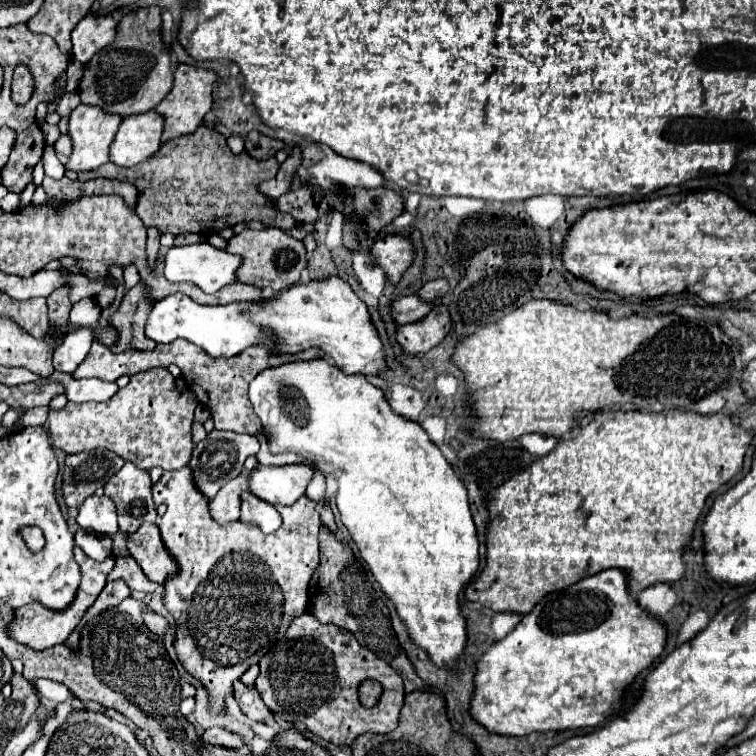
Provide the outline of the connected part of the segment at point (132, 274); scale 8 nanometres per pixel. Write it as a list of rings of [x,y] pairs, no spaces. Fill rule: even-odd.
[[[133,264],[123,270],[123,277],[125,280],[125,294],[140,281],[138,270]]]

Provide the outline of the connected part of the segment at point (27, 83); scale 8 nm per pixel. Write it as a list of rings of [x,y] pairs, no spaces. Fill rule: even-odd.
[[[16,66],[16,70],[14,70],[14,82],[12,82],[12,100],[16,104],[24,104],[32,96],[32,90],[34,90],[34,80],[28,74],[28,70],[18,70],[18,66]],[[16,72],[18,74],[22,72],[22,76],[16,76]]]

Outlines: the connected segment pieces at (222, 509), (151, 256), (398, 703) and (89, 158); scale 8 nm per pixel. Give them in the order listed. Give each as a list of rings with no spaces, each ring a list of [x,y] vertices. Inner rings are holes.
[[[240,474],[232,478],[210,502],[210,514],[220,522],[226,524],[230,520],[238,520],[240,516],[240,494],[248,490],[248,476]]]
[[[148,228],[148,248],[146,248],[146,254],[148,254],[148,264],[150,266],[154,266],[158,248],[160,248],[160,230],[158,228]]]
[[[302,614],[292,620],[284,640],[260,660],[256,690],[278,718],[302,724],[312,734],[338,746],[350,746],[364,732],[392,732],[404,706],[402,678],[376,654],[362,648],[352,632],[334,624],[320,624],[312,614]],[[368,678],[384,686],[380,702],[372,708],[364,708],[356,694],[358,684]]]
[[[80,104],[72,114],[70,114],[70,126],[68,126],[68,134],[74,142],[74,150],[70,154],[70,162],[66,164],[68,170],[72,172],[82,172],[82,170],[96,170],[102,164],[106,164],[110,160],[108,152],[110,152],[110,144],[118,132],[118,126],[122,122],[122,116],[116,116],[112,112],[104,112],[96,106],[88,106],[88,104]]]

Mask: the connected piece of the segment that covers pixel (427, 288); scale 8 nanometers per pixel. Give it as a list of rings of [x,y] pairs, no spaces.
[[[436,278],[436,280],[432,280],[432,282],[426,282],[426,284],[420,288],[418,296],[420,296],[422,300],[426,300],[426,302],[434,302],[434,300],[440,300],[446,292],[448,292],[448,280]]]

